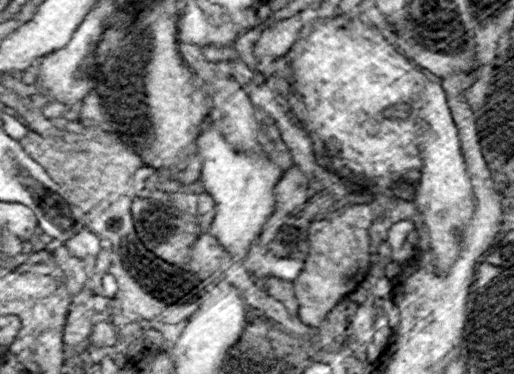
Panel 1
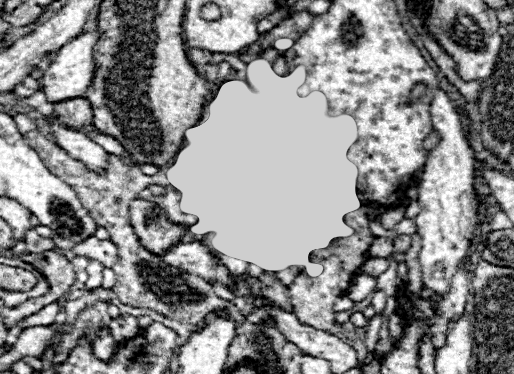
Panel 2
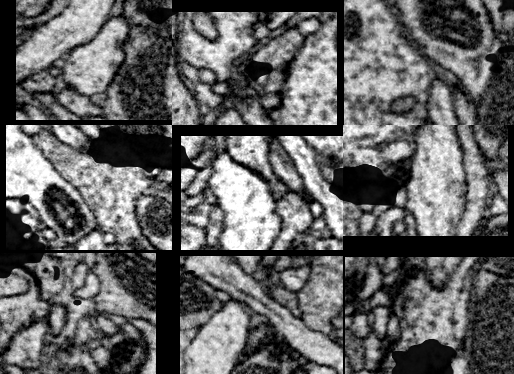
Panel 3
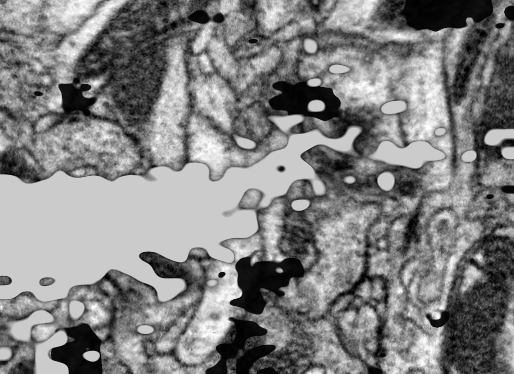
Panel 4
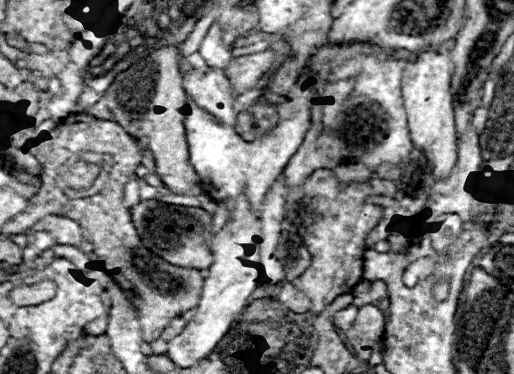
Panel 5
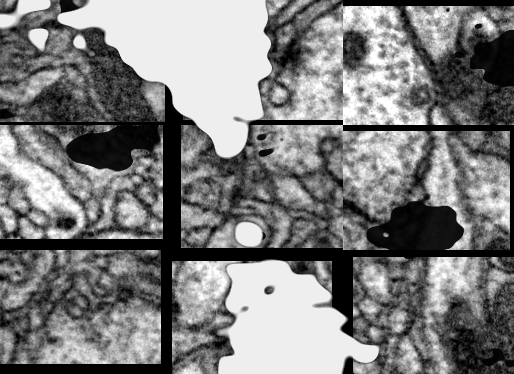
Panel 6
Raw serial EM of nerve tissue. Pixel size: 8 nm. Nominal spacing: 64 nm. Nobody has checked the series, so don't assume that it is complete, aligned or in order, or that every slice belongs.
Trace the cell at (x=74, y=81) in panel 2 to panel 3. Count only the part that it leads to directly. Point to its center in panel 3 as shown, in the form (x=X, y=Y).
(x=92, y=68)

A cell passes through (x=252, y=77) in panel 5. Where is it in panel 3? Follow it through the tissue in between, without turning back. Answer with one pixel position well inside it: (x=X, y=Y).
(x=275, y=56)

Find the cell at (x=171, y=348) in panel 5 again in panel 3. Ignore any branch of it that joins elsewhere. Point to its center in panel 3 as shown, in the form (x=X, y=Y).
(x=220, y=344)

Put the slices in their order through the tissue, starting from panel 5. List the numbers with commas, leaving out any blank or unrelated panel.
5, 4, 1, 3, 2, 6

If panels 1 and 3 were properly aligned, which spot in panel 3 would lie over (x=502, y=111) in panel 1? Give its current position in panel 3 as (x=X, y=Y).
(x=506, y=104)

